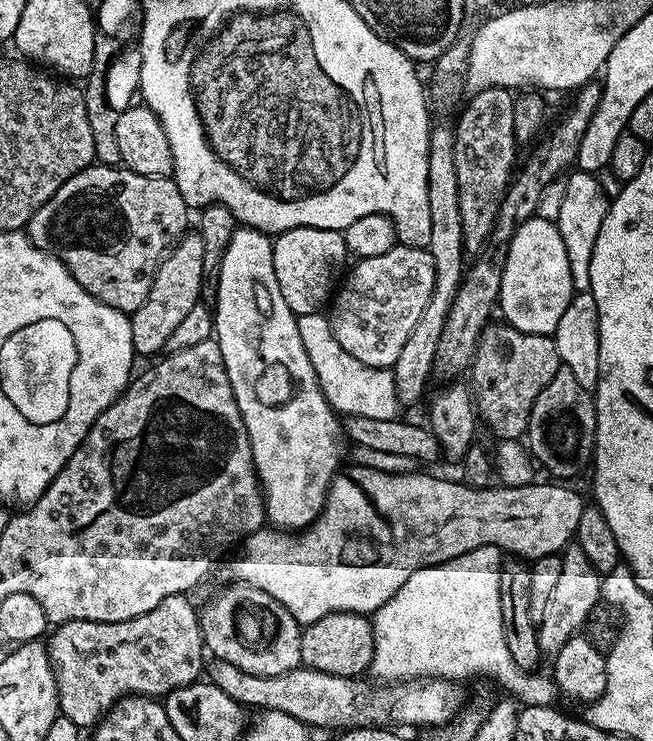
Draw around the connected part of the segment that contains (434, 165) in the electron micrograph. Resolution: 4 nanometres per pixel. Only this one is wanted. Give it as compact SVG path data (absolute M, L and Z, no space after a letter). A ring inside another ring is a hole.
M451 123L440 124L431 129L428 134L428 197L430 198L430 242L427 250L434 258L434 290L430 290L430 302L414 324L410 336L398 354L398 361L392 365L395 374L395 390L403 407L416 403L424 394L427 384L430 384L433 360L446 324L449 310L454 306L454 298L458 294L458 286L464 281L466 253L462 238L462 218L458 215L458 174L454 174L454 128Z

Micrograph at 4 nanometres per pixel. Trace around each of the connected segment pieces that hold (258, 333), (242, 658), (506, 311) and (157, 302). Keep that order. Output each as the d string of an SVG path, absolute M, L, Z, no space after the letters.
M237 226L234 229L217 274L214 339L220 343L222 362L250 438L267 523L280 530L303 530L309 524L315 524L324 509L328 487L341 467L346 432L322 394L314 366L310 366L310 354L306 354L306 346L302 346L302 334L298 334L297 315L286 304L278 286L273 241L269 233L256 228Z
M249 584L232 587L236 588L226 589L208 609L200 612L200 629L204 635L205 649L215 659L230 662L230 666L238 666L238 670L246 670L246 674L277 676L301 667L302 626L294 618L294 614L290 614L290 610L282 606L282 602L270 598L266 590L258 590Z
M530 217L516 227L507 251L512 256L504 256L499 315L526 334L552 336L574 293L569 258L556 221Z
M185 231L161 260L150 294L146 294L146 302L142 302L142 306L138 306L138 310L130 316L132 341L137 357L155 357L163 353L167 349L170 334L174 334L174 329L182 323L182 318L186 318L186 314L190 314L190 310L201 303L205 284L203 244L199 231Z

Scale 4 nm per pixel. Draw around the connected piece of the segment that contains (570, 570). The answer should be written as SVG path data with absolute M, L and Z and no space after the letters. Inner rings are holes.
M572 542L563 549L562 552L562 574L558 574L558 582L554 585L554 590L550 598L546 598L546 610L544 616L538 622L538 639L540 651L544 654L555 654L566 646L570 637L577 635L580 628L589 623L590 617L595 613L601 603L601 573L590 566L590 558L582 554L579 546Z

